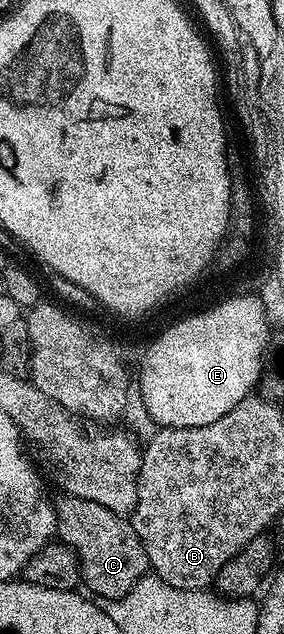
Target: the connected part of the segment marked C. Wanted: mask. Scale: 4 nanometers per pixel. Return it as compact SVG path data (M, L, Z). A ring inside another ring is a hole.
M61 494L61 497L56 497L55 507L57 510L56 539L67 545L81 561L81 578L84 587L89 587L90 590L88 589L88 591L94 597L101 596L97 598L102 601L123 598L150 571L143 542L139 540L139 535L128 519L116 516L111 510L107 510L107 506L99 506L99 502L87 502L83 498L68 494Z

